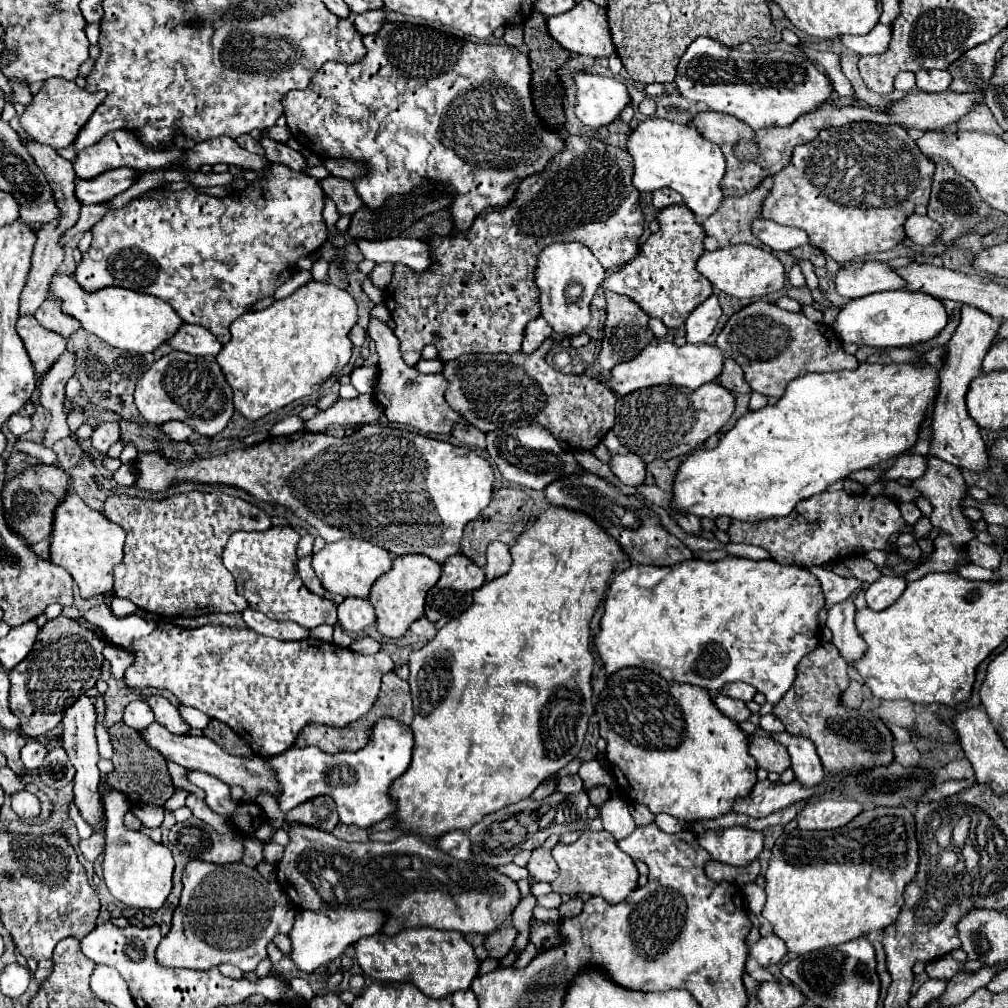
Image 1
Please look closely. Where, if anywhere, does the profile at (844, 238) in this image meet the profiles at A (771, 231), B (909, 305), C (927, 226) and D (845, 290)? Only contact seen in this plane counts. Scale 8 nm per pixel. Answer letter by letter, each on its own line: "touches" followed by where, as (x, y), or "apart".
A: touches (788, 226)
B: apart
C: touches (904, 224)
D: touches (851, 261)

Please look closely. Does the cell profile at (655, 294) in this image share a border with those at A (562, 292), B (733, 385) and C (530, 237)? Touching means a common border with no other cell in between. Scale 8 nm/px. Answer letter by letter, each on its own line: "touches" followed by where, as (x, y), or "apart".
A: touches (600, 282)
B: apart
C: touches (632, 258)

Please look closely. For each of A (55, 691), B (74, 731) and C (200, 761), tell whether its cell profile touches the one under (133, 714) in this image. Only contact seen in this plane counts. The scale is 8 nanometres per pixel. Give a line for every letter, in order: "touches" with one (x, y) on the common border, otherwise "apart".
A: apart
B: apart
C: touches (148, 726)

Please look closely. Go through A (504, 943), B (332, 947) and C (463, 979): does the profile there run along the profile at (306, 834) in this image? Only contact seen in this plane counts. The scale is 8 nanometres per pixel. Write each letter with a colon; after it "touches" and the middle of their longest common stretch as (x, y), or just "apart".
A: touches (498, 928)
B: touches (348, 909)
C: touches (423, 927)

